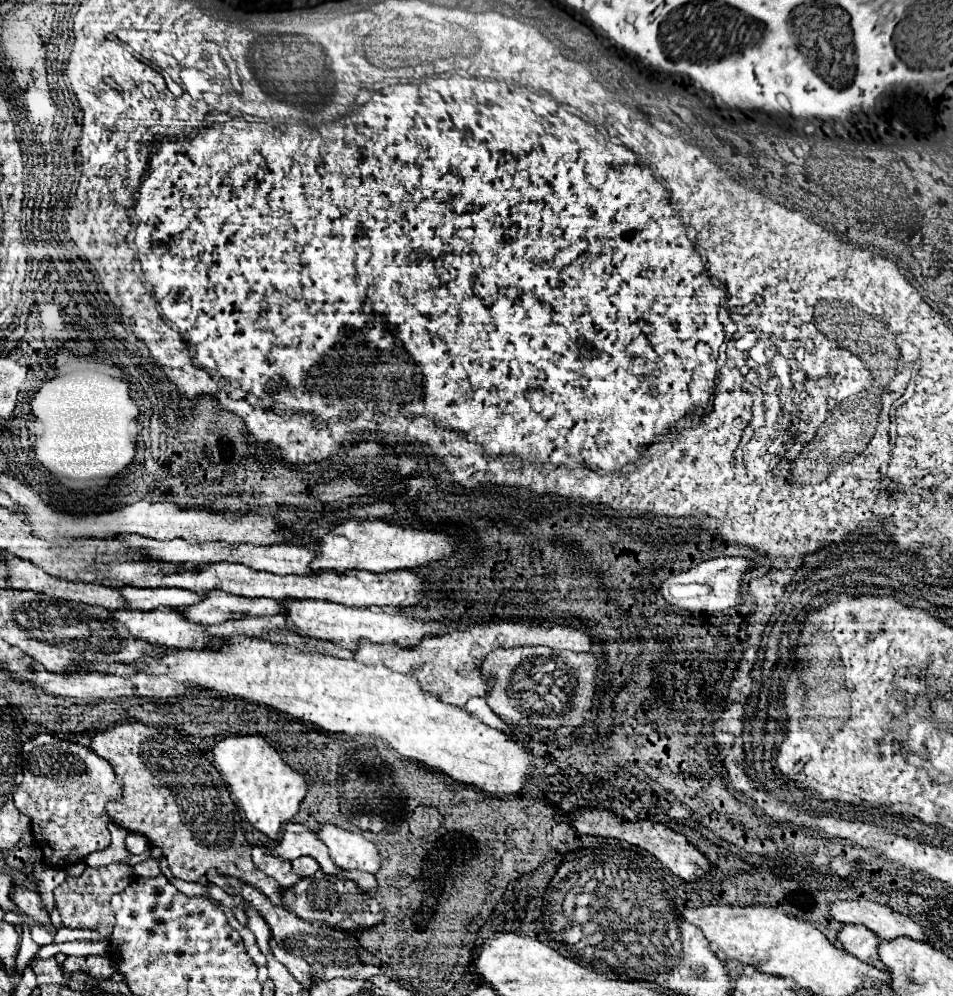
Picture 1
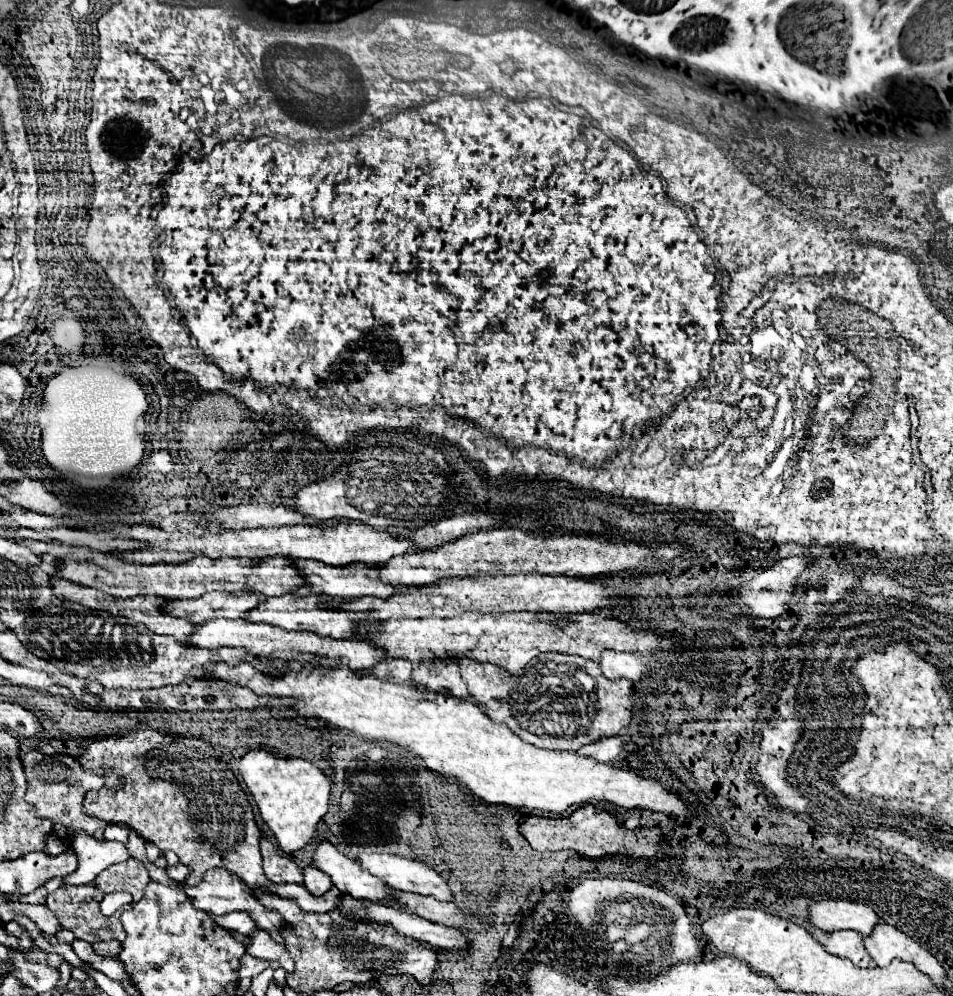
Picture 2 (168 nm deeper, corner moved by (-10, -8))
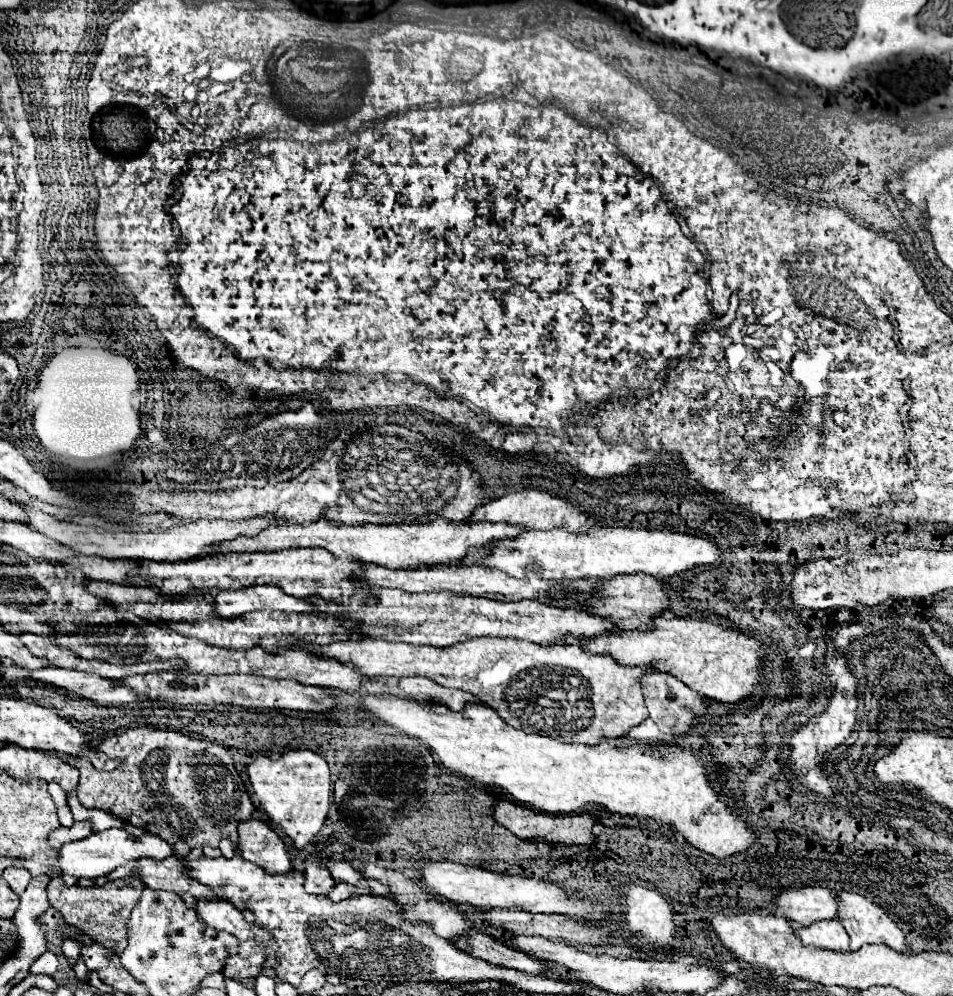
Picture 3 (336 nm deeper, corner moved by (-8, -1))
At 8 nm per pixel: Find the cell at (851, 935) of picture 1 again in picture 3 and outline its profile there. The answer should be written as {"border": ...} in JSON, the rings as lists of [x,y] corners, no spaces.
{"border":[[[837,919],[817,921],[809,927],[795,929],[795,933],[801,937],[803,945],[815,945],[815,947],[823,947],[829,951],[841,951],[841,953],[851,951],[849,949],[849,935]]]}

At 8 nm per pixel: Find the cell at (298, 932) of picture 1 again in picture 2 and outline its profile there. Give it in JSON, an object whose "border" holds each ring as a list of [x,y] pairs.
{"border":[[[225,868],[207,870],[197,886],[183,884],[183,890],[185,890],[187,898],[191,900],[191,904],[193,904],[197,910],[205,910],[205,912],[213,912],[213,914],[247,912],[247,914],[253,918],[253,922],[255,922],[255,926],[257,926],[259,930],[265,930],[265,932],[269,932],[273,938],[279,938],[279,926],[283,926],[283,922],[279,922],[279,916],[273,914],[271,910],[267,910],[267,908],[251,894],[251,890],[247,890],[247,886],[245,886],[239,878],[233,878],[231,874],[227,874]]]}

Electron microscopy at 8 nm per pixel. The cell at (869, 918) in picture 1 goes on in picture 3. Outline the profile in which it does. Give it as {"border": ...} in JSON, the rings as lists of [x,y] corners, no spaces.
{"border":[[[823,887],[789,889],[775,897],[775,915],[781,915],[799,925],[811,925],[823,919],[839,917],[839,899],[833,891]]]}

